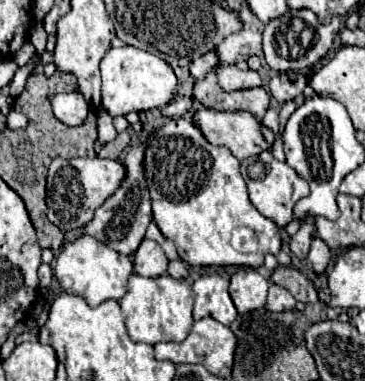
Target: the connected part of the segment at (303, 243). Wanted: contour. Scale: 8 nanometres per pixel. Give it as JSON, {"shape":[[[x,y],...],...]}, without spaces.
{"shape":[[[304,222],[300,226],[300,230],[290,238],[290,250],[292,250],[292,254],[296,254],[300,260],[304,260],[308,256],[310,242],[312,242],[314,234],[316,234],[316,226]]]}

